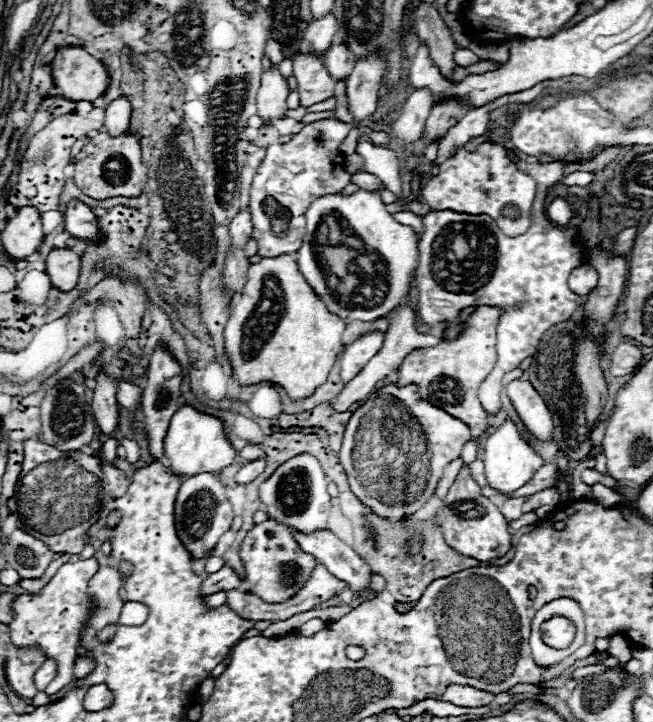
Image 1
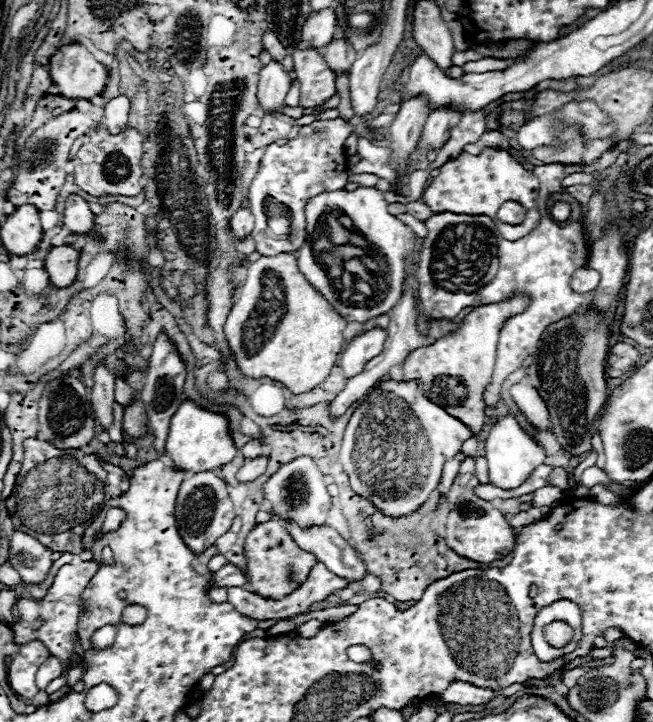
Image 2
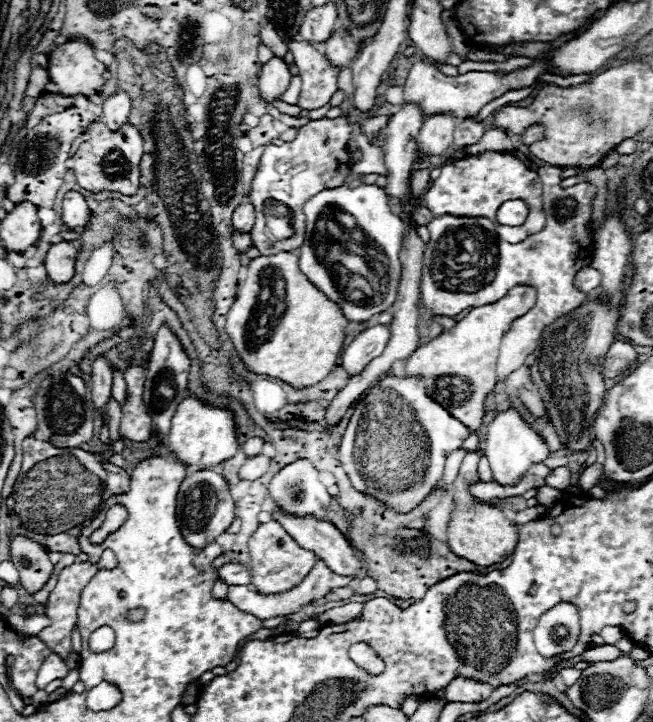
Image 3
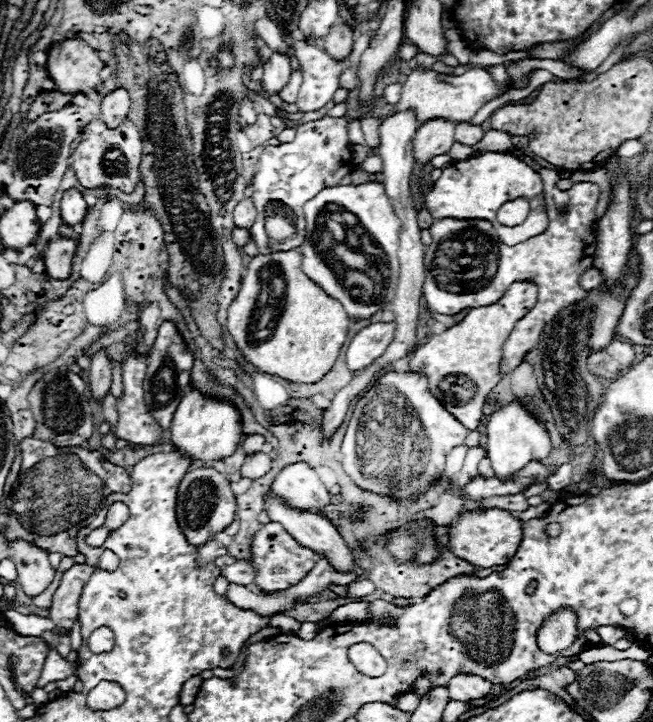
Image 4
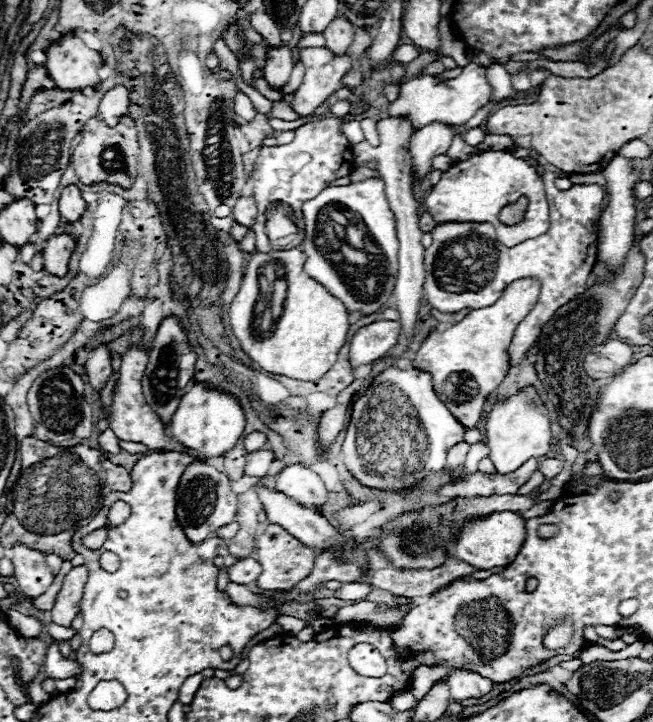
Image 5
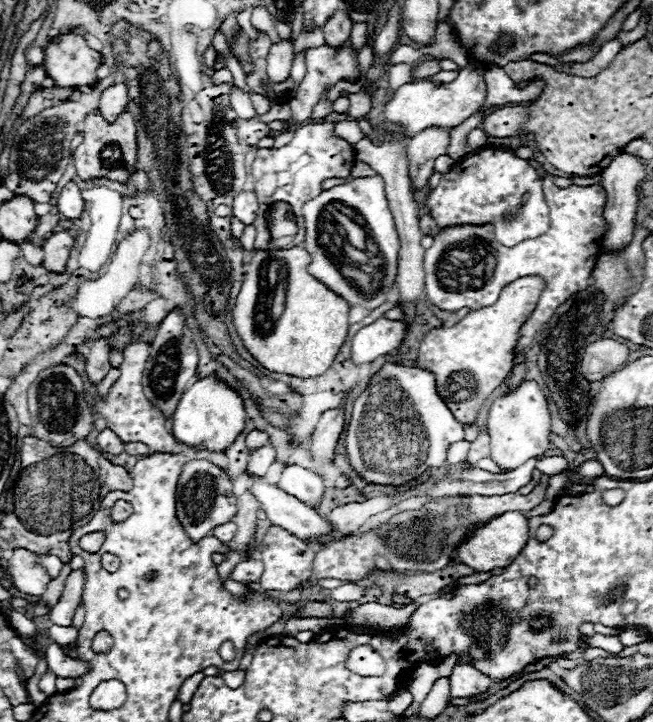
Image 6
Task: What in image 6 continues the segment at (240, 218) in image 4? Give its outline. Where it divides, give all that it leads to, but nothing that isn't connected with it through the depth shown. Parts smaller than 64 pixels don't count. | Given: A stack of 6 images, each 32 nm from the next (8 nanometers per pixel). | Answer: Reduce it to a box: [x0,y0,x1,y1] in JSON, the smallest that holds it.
[232,190,258,224]

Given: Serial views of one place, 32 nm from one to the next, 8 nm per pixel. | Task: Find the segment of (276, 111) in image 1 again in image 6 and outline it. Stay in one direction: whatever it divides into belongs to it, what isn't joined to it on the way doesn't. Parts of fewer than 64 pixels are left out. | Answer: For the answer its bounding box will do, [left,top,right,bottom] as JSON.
[268,40,294,82]

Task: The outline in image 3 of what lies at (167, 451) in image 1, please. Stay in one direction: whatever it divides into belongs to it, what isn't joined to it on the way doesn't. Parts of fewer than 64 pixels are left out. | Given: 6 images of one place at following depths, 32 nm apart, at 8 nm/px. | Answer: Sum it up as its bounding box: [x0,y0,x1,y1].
[168,394,238,470]

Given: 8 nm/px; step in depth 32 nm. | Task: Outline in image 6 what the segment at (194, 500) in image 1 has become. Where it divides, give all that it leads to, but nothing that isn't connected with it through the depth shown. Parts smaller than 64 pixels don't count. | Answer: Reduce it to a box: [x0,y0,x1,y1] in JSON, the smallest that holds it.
[176,458,236,542]

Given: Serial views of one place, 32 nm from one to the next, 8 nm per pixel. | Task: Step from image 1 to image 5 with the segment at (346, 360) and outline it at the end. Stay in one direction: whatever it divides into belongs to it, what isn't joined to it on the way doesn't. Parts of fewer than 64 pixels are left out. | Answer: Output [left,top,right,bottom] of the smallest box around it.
[350,320,400,368]

